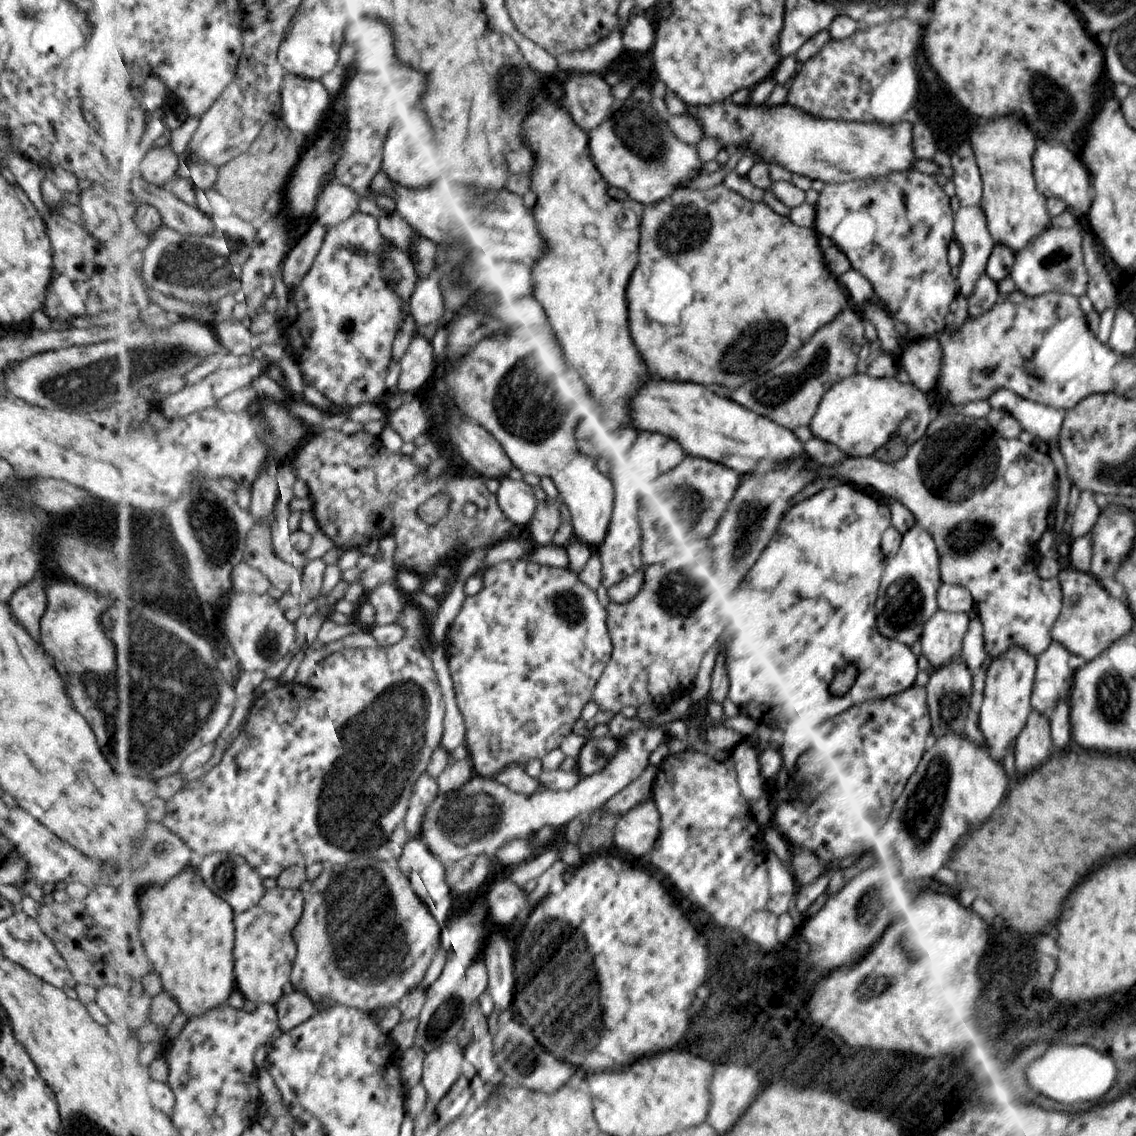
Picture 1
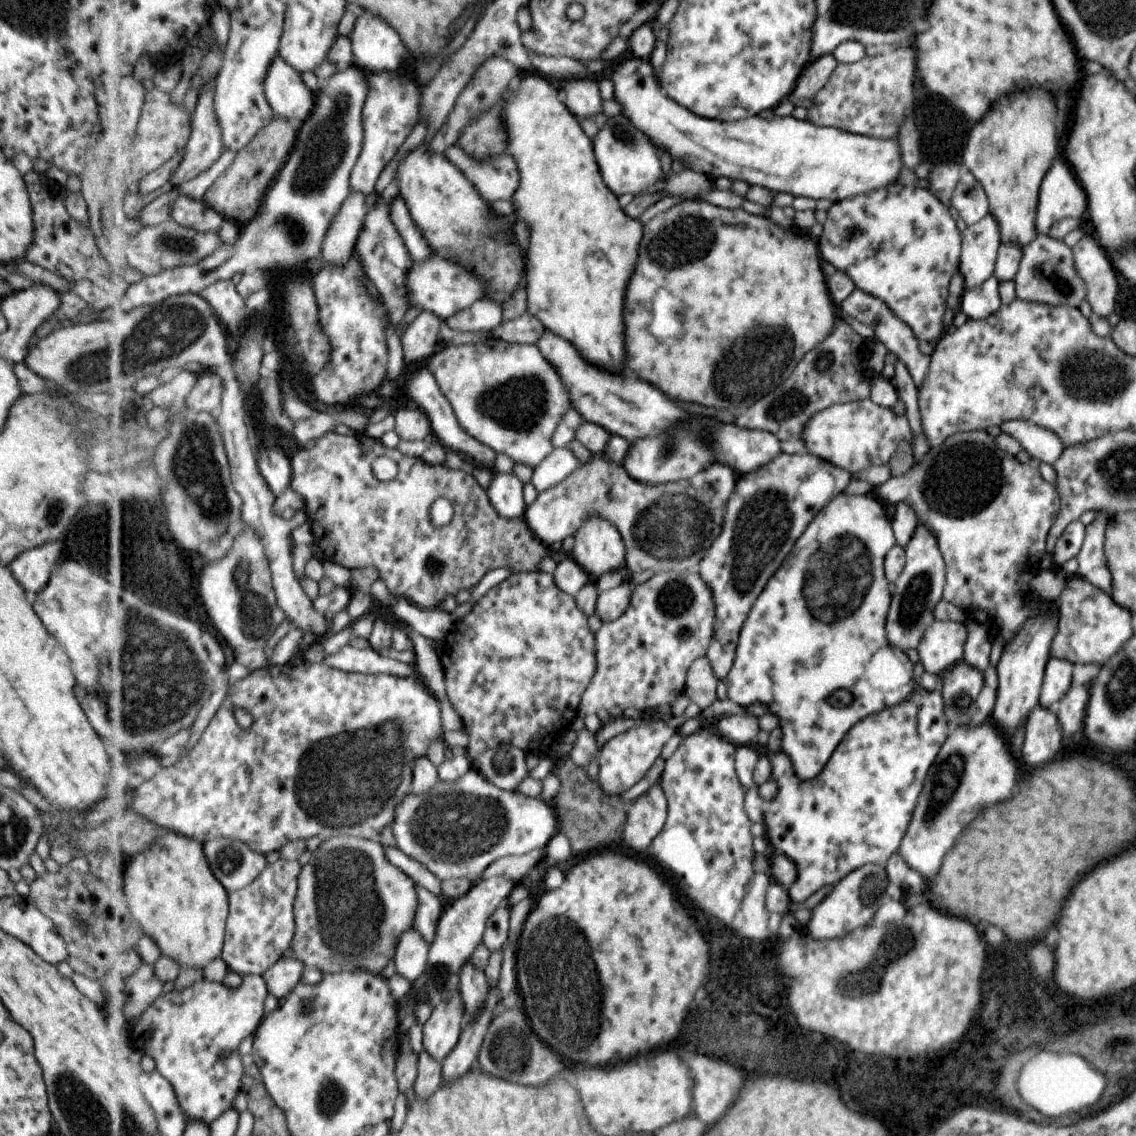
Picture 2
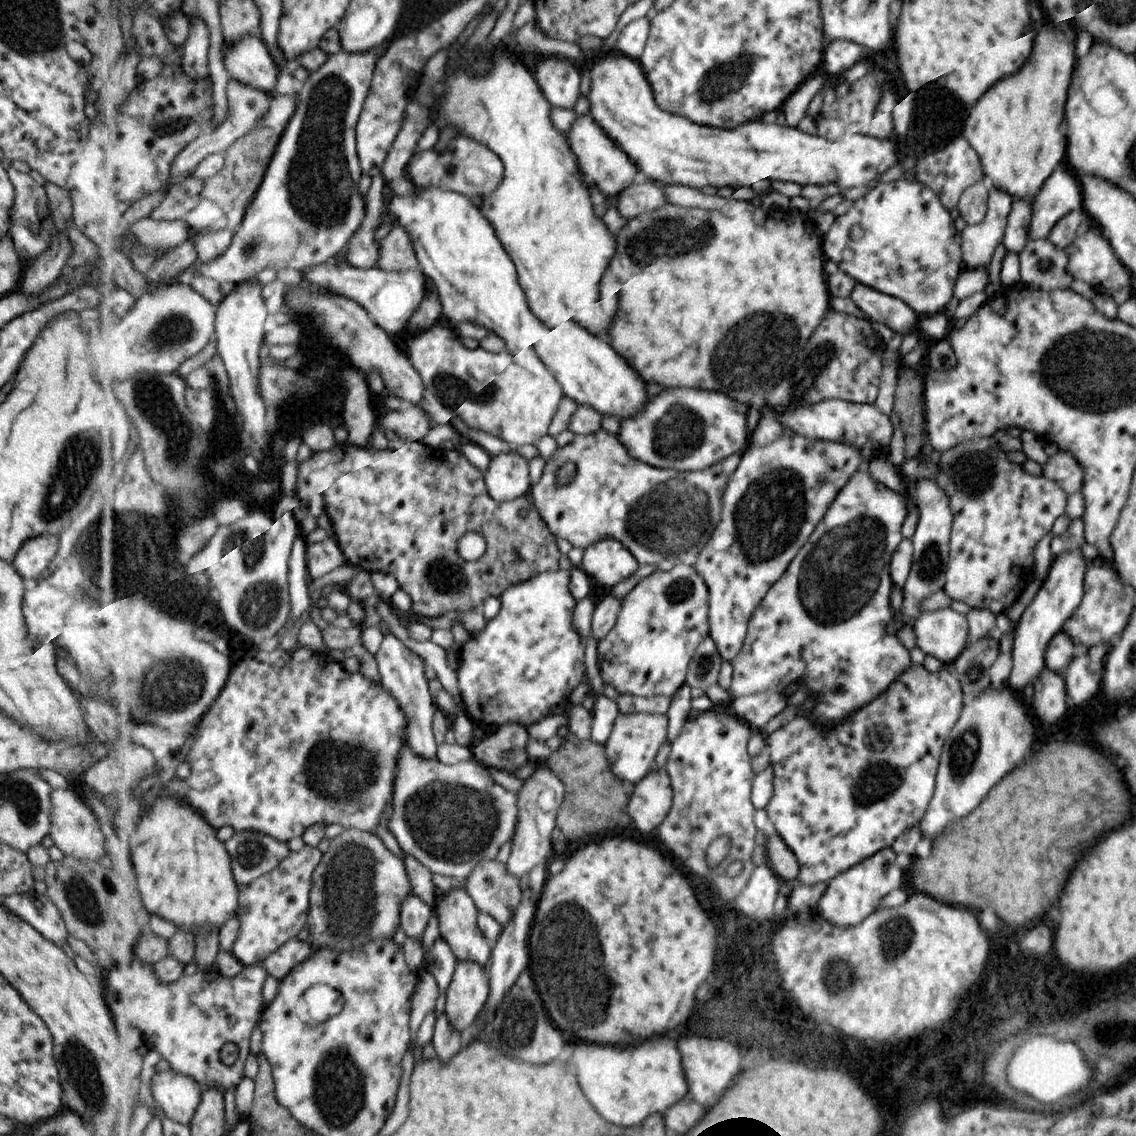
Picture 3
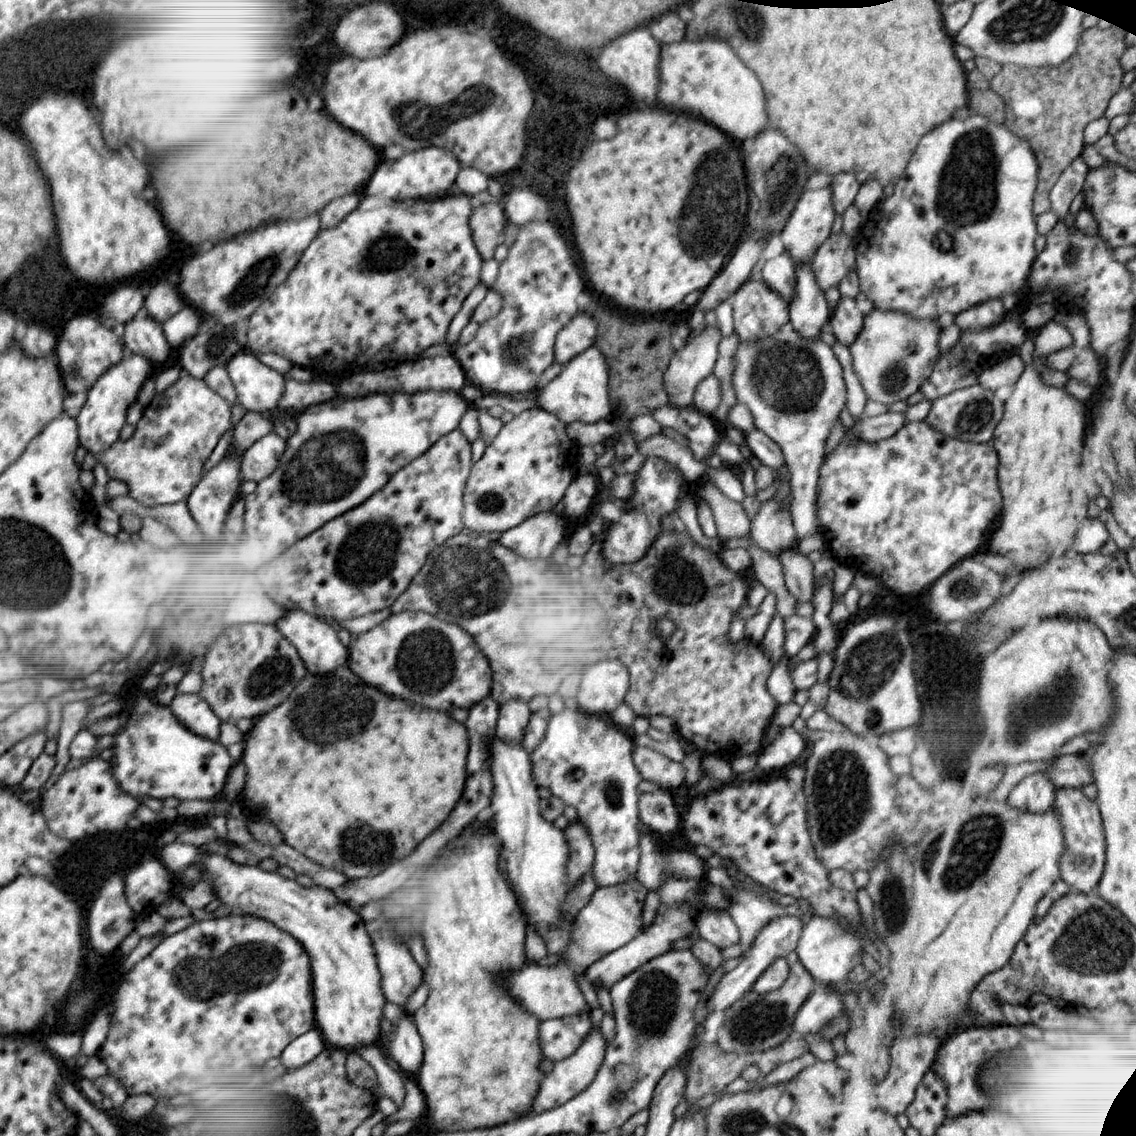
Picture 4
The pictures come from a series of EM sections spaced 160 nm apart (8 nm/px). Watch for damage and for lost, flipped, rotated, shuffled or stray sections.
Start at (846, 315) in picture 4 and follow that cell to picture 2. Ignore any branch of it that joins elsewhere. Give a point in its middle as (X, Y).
(411, 962)

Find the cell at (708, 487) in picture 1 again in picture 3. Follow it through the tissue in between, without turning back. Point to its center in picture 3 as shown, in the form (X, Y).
(676, 513)

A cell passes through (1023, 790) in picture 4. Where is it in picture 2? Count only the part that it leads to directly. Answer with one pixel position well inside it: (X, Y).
(32, 569)

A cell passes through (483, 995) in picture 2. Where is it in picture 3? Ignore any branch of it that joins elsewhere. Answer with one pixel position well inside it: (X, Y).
(459, 915)

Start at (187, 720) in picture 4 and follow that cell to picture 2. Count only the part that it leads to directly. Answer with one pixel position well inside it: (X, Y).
(888, 328)

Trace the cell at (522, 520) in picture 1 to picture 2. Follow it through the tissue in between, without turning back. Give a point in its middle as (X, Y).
(506, 490)

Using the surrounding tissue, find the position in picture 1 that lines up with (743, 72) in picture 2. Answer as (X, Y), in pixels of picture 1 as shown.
(735, 54)

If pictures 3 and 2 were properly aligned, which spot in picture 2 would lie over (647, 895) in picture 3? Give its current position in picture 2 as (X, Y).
(638, 901)

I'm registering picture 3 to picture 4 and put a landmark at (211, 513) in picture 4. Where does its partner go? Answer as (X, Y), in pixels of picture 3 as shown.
(930, 486)

